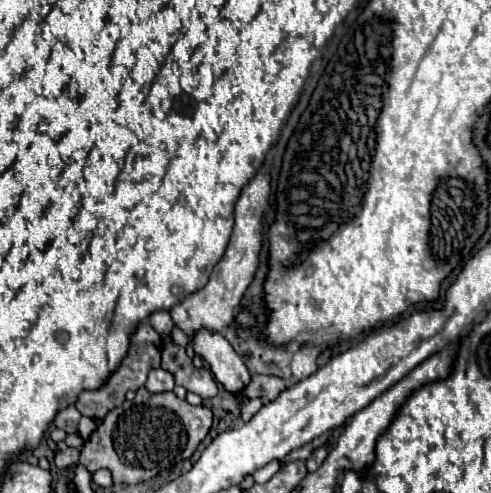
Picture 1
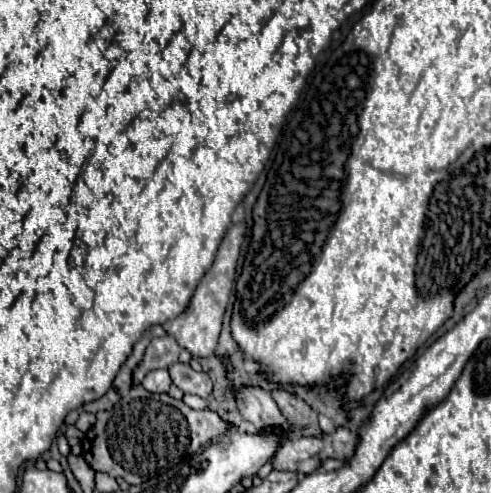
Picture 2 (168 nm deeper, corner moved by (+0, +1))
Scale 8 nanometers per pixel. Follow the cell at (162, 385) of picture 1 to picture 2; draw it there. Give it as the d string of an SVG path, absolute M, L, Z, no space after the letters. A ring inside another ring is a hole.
M157 369L145 375L145 379L141 381L141 385L149 391L149 393L167 393L171 387L171 377L165 369Z

